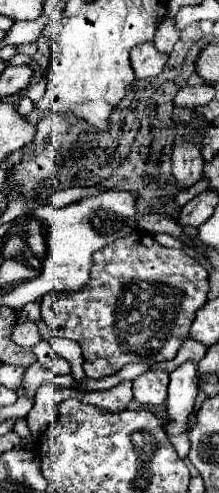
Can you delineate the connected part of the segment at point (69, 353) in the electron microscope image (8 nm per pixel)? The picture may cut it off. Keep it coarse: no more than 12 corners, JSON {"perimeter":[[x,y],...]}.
{"perimeter":[[52,338],[54,350],[70,362],[72,376],[84,378],[80,346],[66,338]]}

